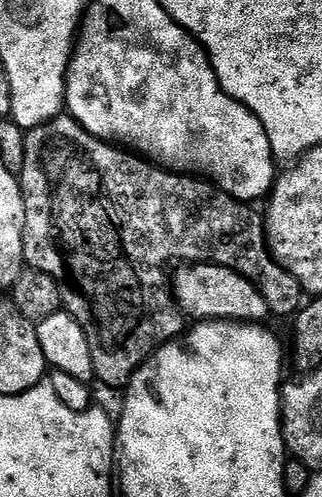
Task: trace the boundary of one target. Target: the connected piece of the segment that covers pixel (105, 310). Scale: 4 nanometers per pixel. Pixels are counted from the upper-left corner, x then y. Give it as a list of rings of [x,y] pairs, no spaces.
[[[62,115],[51,119],[47,123],[43,123],[39,127],[28,130],[25,134],[25,146],[27,147],[27,159],[23,163],[23,171],[19,175],[21,182],[21,194],[25,200],[25,230],[23,231],[23,251],[25,252],[25,264],[28,268],[38,269],[43,271],[47,275],[51,275],[61,284],[61,294],[63,295],[63,309],[64,312],[69,313],[79,323],[79,327],[83,327],[83,331],[87,335],[87,343],[91,347],[91,359],[93,360],[93,376],[99,382],[102,381],[109,389],[118,389],[118,391],[124,390],[128,386],[129,380],[135,375],[135,371],[140,365],[142,365],[148,357],[153,356],[153,352],[161,348],[163,345],[168,345],[171,341],[176,341],[186,332],[187,329],[187,318],[184,313],[181,312],[181,308],[177,306],[177,299],[173,296],[173,286],[171,284],[171,268],[169,264],[172,261],[181,261],[177,263],[196,263],[199,265],[222,265],[228,269],[233,269],[236,273],[243,274],[248,281],[257,285],[257,290],[263,295],[263,299],[267,299],[269,304],[269,312],[275,318],[286,317],[286,319],[292,318],[294,314],[300,310],[303,304],[303,290],[301,284],[295,279],[295,275],[291,275],[279,262],[274,261],[272,253],[269,252],[269,242],[265,239],[265,218],[260,212],[253,213],[254,206],[252,204],[236,201],[231,195],[227,195],[222,189],[217,188],[216,185],[210,183],[205,179],[194,180],[192,176],[184,173],[174,173],[168,169],[163,169],[159,165],[154,165],[152,161],[132,152],[126,151],[124,148],[118,147],[116,144],[110,143],[108,140],[91,135],[86,129],[83,128],[74,117],[68,115]]]

